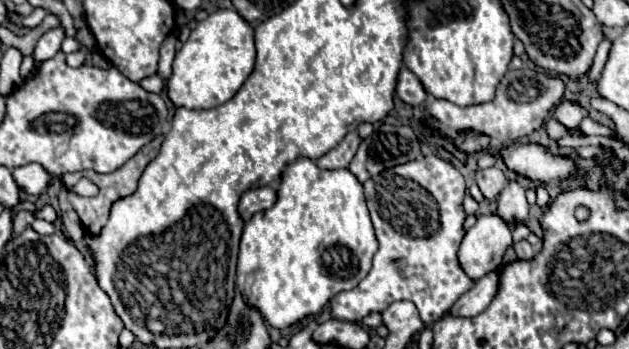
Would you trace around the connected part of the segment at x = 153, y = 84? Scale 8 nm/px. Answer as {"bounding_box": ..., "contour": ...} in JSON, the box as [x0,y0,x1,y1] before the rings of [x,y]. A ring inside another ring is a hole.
{"bounding_box":[139,74,163,94],"contour":[[[155,74],[155,76],[147,76],[147,80],[139,80],[139,86],[147,92],[155,92],[159,94],[163,90],[163,80]]]}

